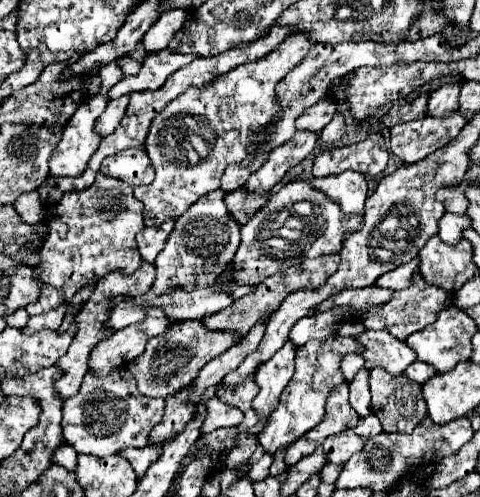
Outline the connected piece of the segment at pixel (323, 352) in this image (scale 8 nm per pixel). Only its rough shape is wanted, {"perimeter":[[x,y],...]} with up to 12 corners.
{"perimeter":[[354,337],[296,349],[296,371],[258,437],[288,447],[324,417],[330,389],[346,383],[342,357]]}

